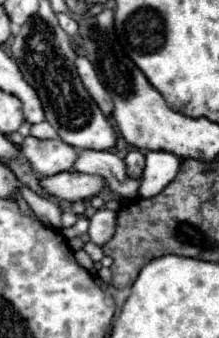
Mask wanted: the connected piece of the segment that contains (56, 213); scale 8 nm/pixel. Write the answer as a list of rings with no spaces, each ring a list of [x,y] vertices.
[[[22,187],[22,195],[24,195],[26,203],[30,205],[30,209],[34,211],[34,215],[36,215],[44,225],[48,225],[48,227],[52,227],[52,229],[60,229],[60,227],[62,227],[62,225],[60,225],[60,215],[62,215],[62,211],[60,211],[60,205],[58,205],[56,201],[46,199],[46,197],[40,197],[40,195],[36,195],[32,189],[28,189],[28,187]]]

